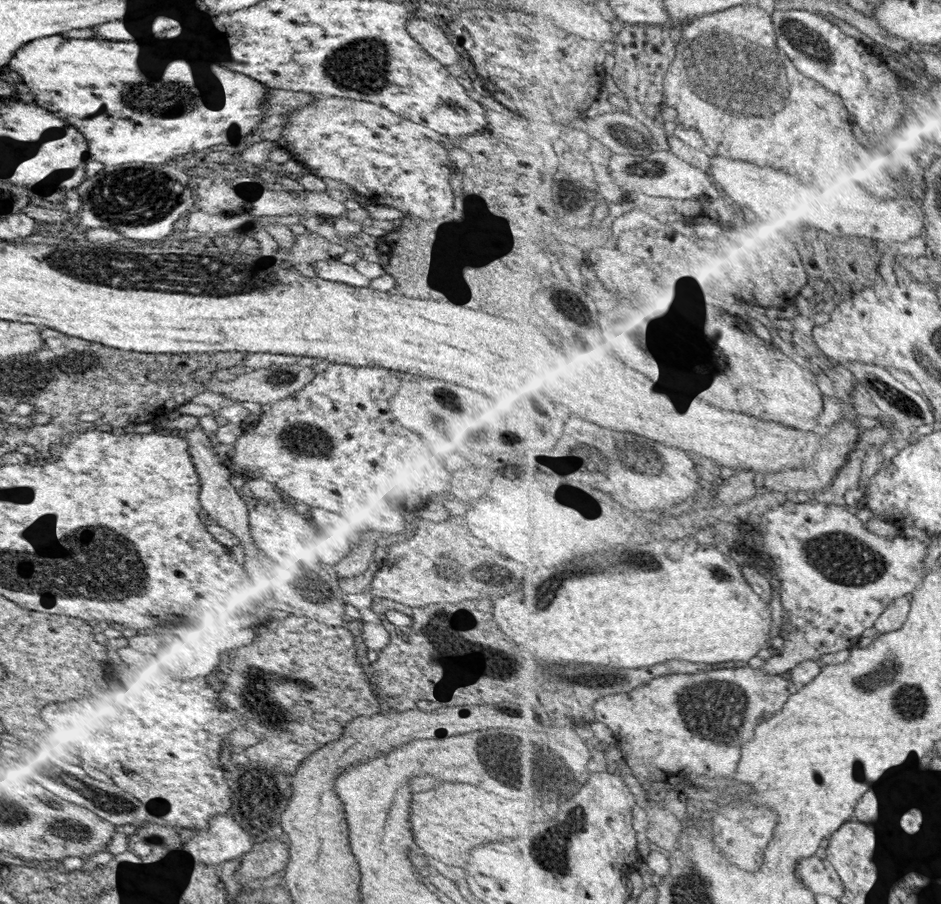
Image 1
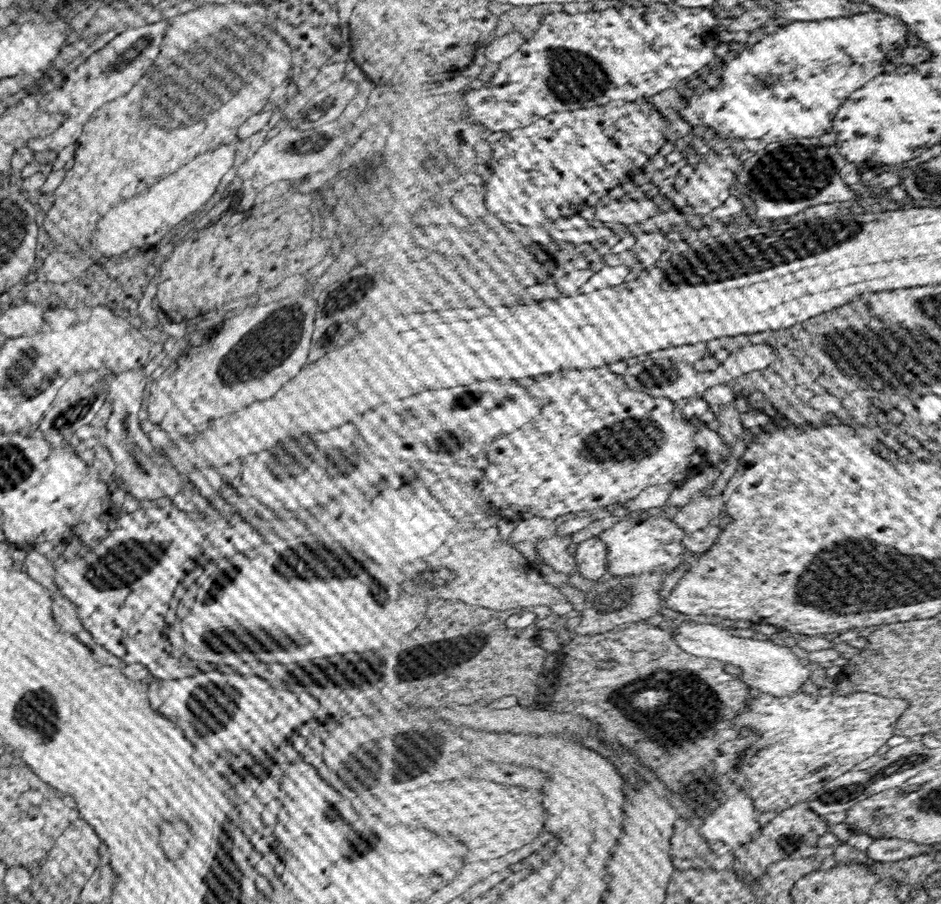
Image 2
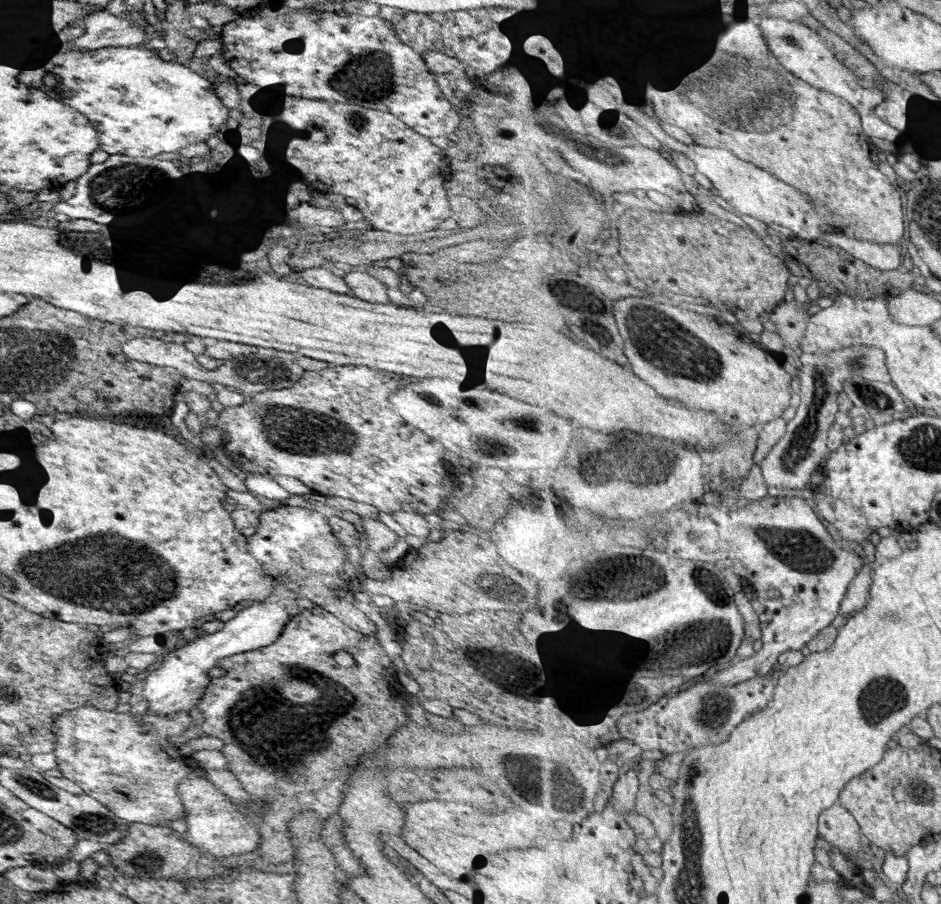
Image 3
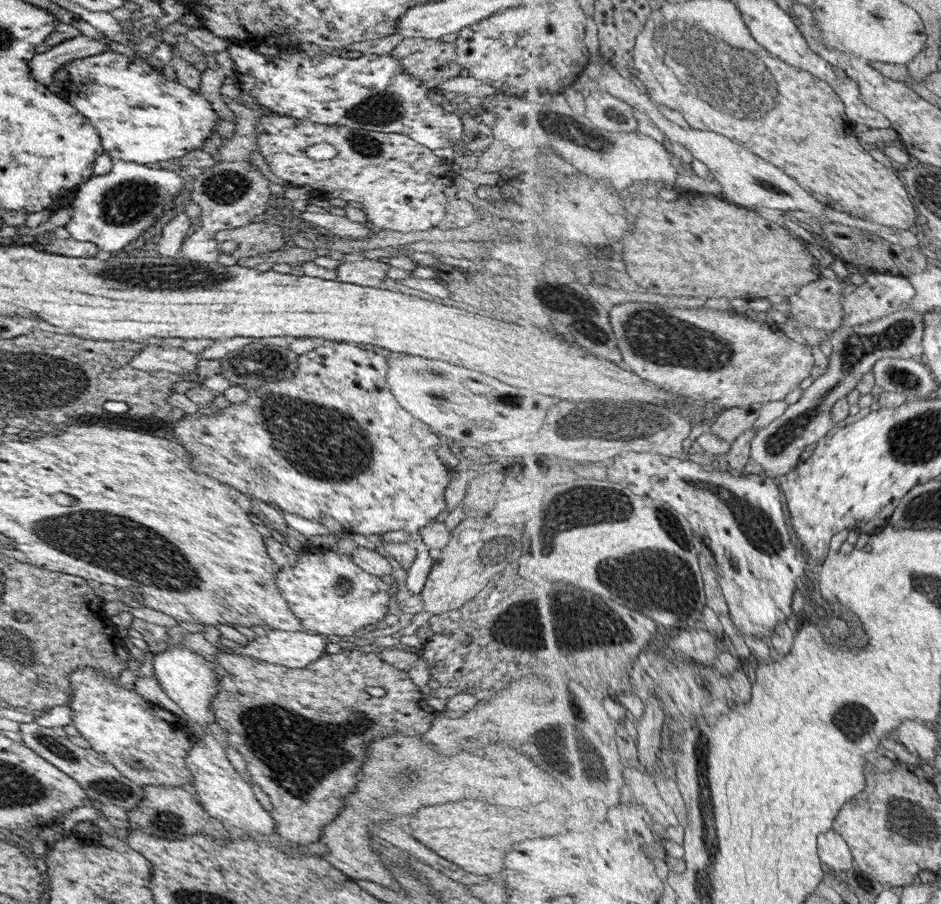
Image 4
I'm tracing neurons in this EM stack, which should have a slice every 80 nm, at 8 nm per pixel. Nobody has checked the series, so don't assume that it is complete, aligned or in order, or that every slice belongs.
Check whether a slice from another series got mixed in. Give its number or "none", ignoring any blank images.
none

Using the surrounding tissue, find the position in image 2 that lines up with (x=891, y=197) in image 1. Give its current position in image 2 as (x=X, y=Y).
(x=62, y=228)

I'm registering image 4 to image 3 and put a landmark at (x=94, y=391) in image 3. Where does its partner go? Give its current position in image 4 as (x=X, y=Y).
(x=99, y=401)

